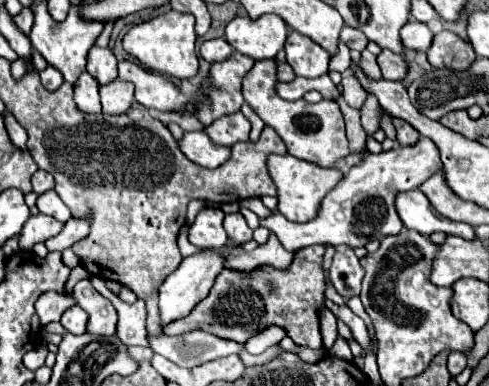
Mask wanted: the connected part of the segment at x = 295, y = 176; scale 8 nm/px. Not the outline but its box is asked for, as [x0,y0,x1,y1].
[267,154,343,222]

